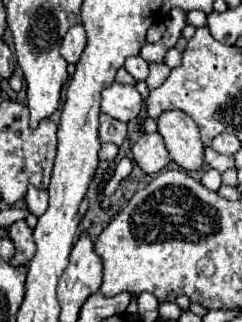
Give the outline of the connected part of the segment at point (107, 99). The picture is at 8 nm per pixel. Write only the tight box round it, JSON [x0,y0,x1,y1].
[101,82,143,122]

